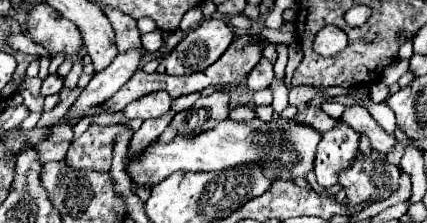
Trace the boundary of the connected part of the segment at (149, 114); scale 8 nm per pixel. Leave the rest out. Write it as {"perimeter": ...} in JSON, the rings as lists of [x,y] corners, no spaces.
{"perimeter":[[[156,91],[156,93],[150,93],[148,97],[140,97],[132,103],[128,103],[124,107],[124,115],[128,119],[134,119],[134,117],[156,119],[156,117],[162,117],[164,113],[168,113],[170,105],[172,105],[172,97],[166,91]]]}

